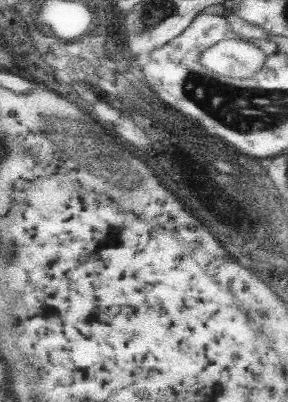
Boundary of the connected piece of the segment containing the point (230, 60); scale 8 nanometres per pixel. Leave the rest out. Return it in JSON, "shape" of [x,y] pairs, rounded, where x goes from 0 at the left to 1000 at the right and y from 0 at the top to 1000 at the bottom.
{"shape":[[[840,95],[771,97],[701,127],[688,154],[729,182],[799,194],[868,194],[906,169],[917,129]]]}

